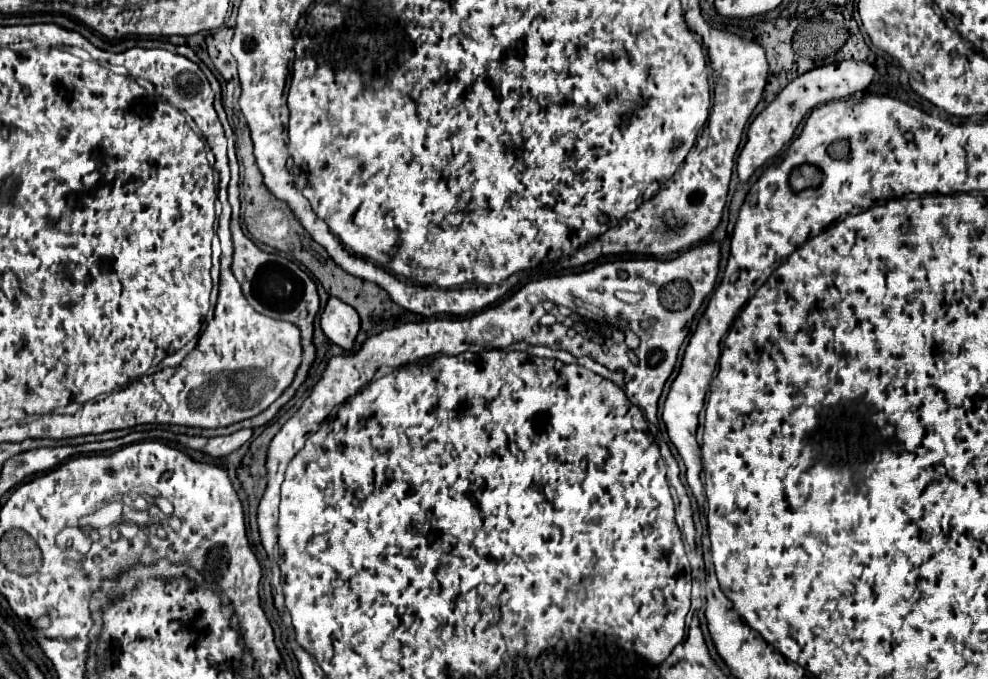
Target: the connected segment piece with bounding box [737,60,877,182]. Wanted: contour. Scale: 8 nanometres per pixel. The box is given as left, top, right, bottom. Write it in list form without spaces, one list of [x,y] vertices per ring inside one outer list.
[[[843,60],[839,64],[817,66],[809,72],[805,72],[805,74],[801,74],[793,82],[789,82],[779,92],[779,96],[763,112],[759,112],[757,118],[751,122],[749,132],[747,132],[747,142],[745,142],[745,146],[743,146],[743,150],[739,152],[739,158],[737,158],[739,180],[747,182],[759,166],[763,166],[767,160],[771,160],[793,138],[797,124],[805,118],[805,114],[809,114],[813,110],[813,106],[865,90],[873,82],[875,74],[877,74],[877,68],[871,62]]]

